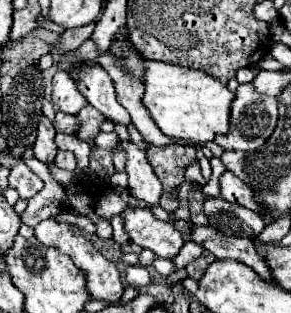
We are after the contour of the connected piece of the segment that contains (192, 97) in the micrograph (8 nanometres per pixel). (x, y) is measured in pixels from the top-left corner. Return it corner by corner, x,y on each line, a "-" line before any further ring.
143,60
143,104
153,122
169,138
189,138
193,142
209,142
215,134
225,134
229,128
229,112
235,94
215,78
201,70
183,68
159,60

